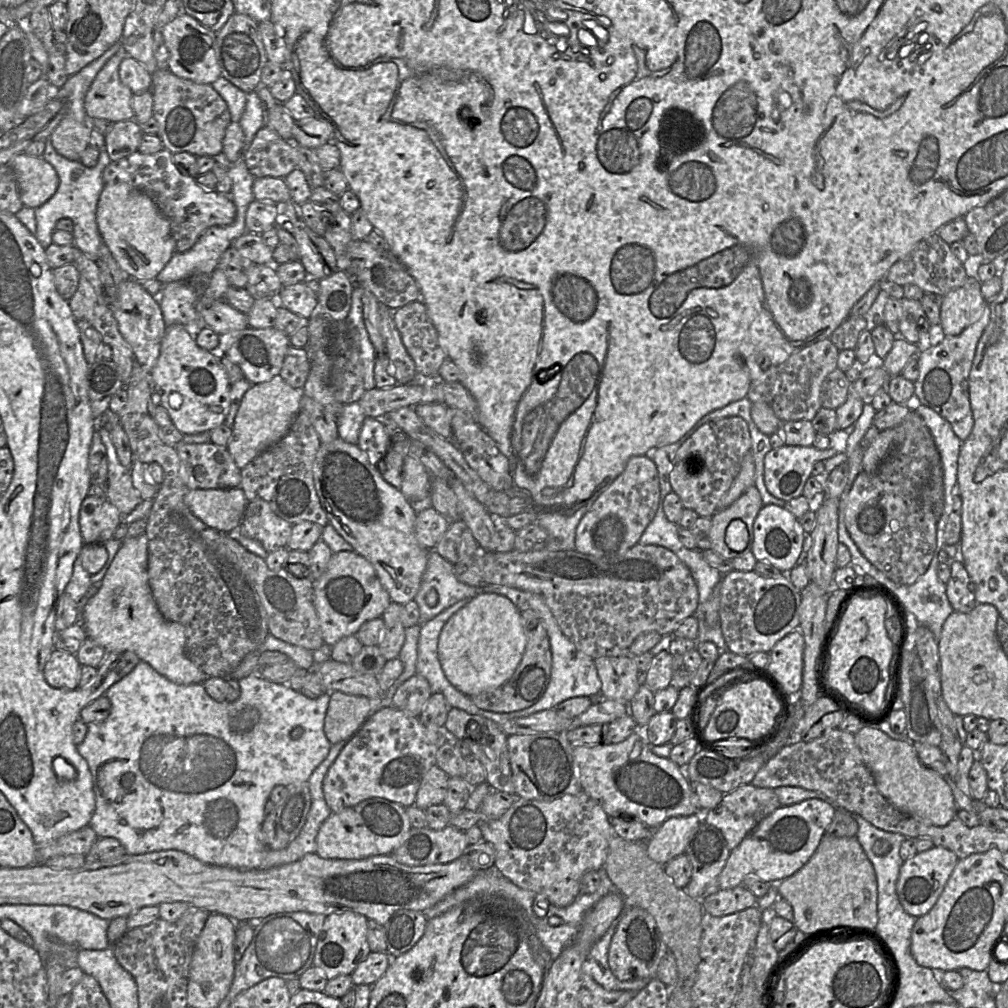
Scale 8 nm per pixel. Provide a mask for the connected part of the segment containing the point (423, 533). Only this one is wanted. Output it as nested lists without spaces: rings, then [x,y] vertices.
[[[434,507],[417,513],[415,535],[418,543],[426,549],[435,549],[450,525],[450,521]]]

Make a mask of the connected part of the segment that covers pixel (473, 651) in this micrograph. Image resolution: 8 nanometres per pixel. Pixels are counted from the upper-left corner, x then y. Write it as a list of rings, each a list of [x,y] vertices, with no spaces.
[[[481,593],[445,623],[439,636],[438,659],[447,680],[470,697],[507,681],[519,665],[525,647],[519,609],[505,596]]]

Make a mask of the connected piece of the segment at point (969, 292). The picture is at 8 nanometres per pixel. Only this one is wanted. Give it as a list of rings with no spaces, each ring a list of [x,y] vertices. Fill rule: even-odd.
[[[967,277],[960,287],[944,295],[940,310],[940,325],[945,335],[960,334],[977,320],[986,302],[981,293],[981,282],[976,277]]]

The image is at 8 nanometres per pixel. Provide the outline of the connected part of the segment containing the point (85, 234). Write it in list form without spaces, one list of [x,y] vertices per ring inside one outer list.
[[[46,140],[46,147],[42,158],[55,168],[59,176],[59,187],[46,203],[35,209],[37,221],[35,236],[37,240],[46,249],[53,243],[52,237],[56,230],[57,221],[62,218],[69,218],[74,223],[72,232],[74,246],[91,260],[97,261],[103,239],[97,225],[96,210],[99,197],[105,186],[103,171],[111,162],[107,149],[100,150],[96,166],[86,167],[81,161],[73,161],[61,156],[57,153],[52,143]]]

